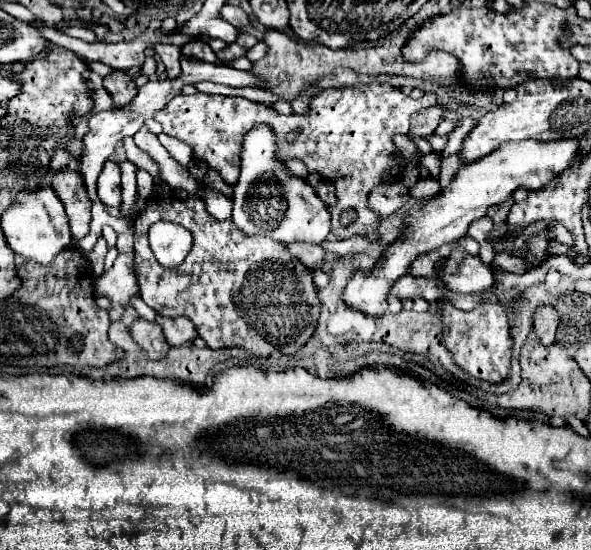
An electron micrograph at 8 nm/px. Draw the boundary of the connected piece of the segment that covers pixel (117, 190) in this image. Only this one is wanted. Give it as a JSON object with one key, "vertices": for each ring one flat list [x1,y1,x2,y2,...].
{"vertices":[[107,161,99,179,97,179,97,191,99,199,107,207,119,207,121,205,121,171,119,165,113,161]]}

